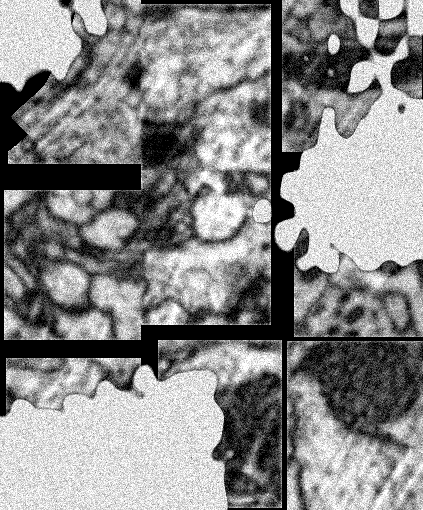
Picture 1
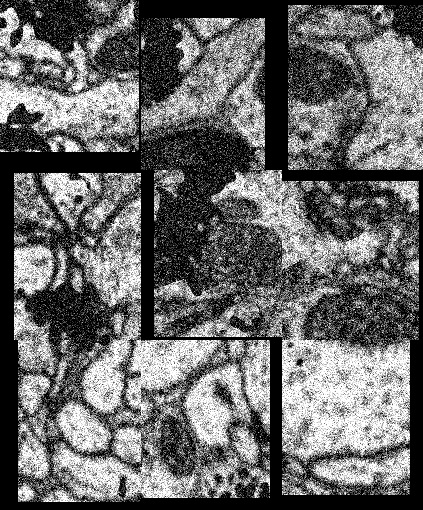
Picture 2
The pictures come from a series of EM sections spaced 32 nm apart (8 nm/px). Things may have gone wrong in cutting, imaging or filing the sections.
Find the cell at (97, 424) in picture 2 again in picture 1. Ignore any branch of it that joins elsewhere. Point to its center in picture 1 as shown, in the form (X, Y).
(66, 286)

